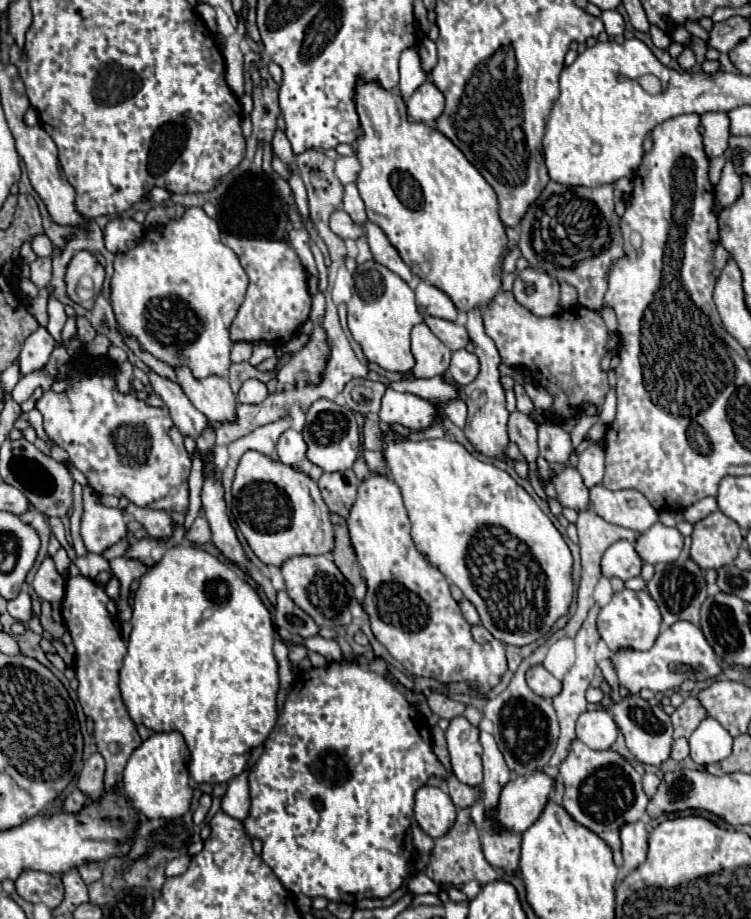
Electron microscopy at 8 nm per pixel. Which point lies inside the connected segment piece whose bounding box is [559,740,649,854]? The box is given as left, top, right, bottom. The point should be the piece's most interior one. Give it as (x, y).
(602, 791)

